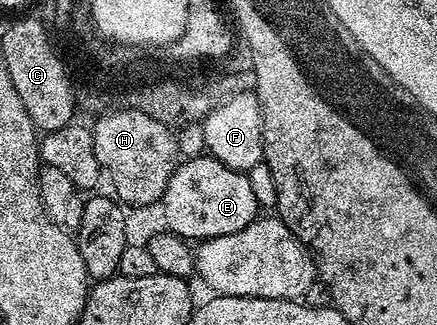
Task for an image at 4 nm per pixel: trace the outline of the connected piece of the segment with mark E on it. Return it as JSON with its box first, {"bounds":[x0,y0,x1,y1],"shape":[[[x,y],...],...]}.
{"bounds":[159,155,259,243],"shape":[[[208,155],[182,160],[159,200],[159,208],[165,212],[165,221],[169,224],[166,225],[168,232],[189,243],[200,243],[219,235],[243,231],[243,227],[259,216],[257,193],[249,177],[248,172],[227,167]]]}

